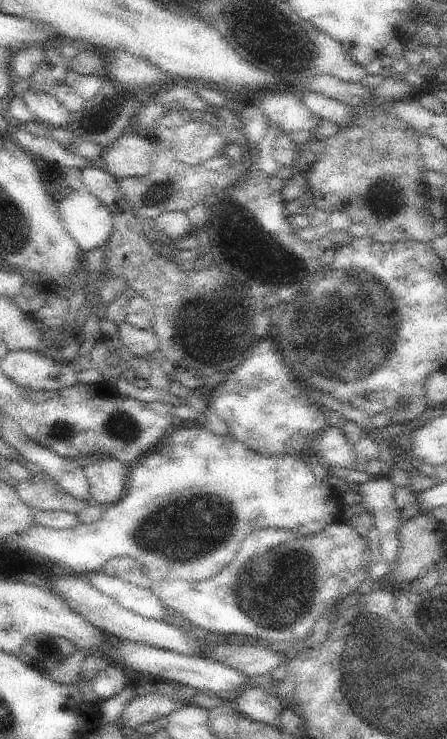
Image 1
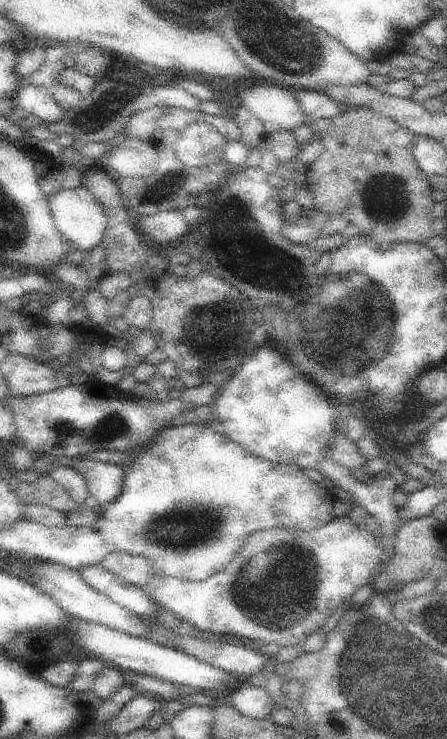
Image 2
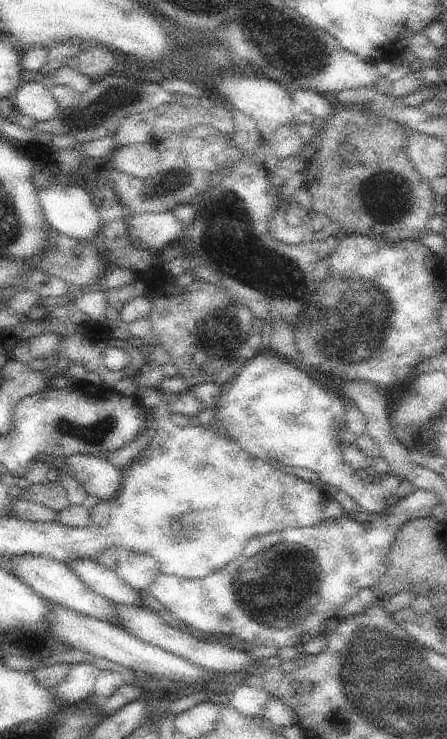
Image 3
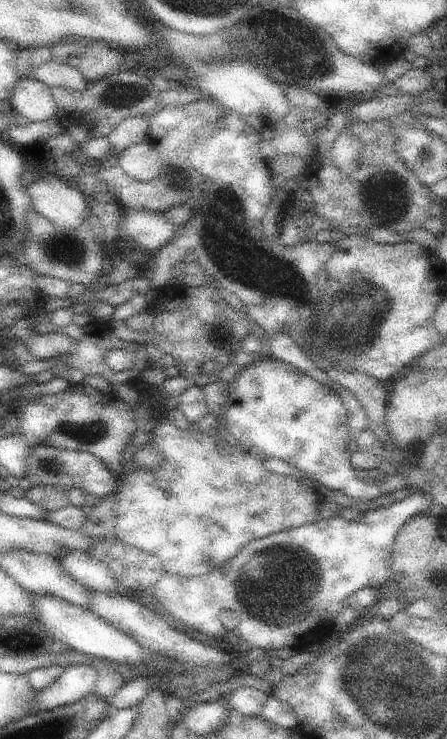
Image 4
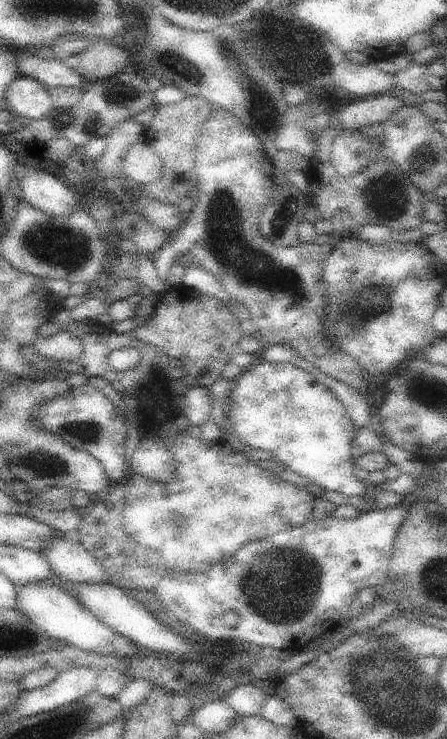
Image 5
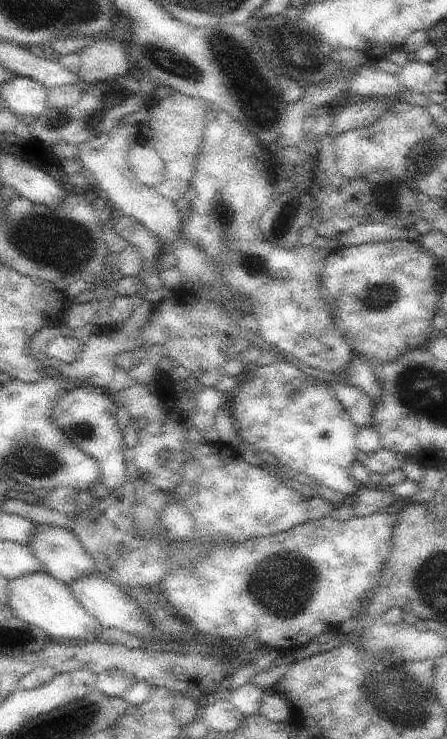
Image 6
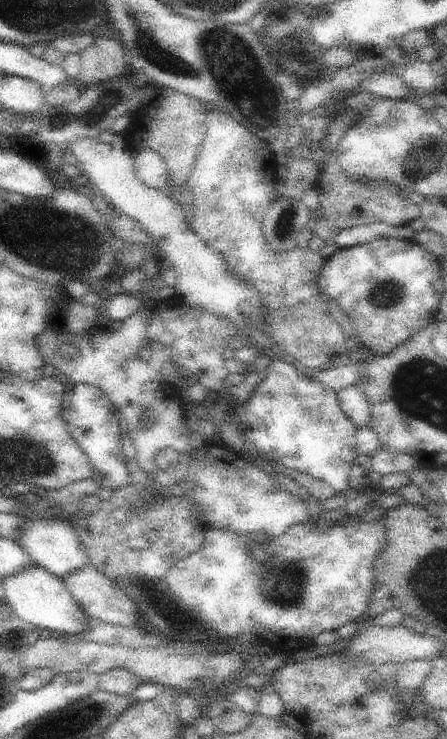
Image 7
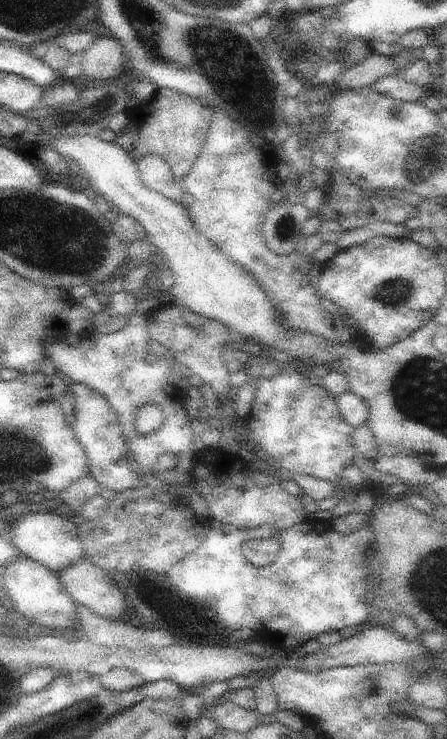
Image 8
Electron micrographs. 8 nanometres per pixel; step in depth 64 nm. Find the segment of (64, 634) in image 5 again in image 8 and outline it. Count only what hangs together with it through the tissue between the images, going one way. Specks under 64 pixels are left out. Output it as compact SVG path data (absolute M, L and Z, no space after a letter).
M22 556L14 564L10 564L2 572L2 576L2 593L9 596L14 608L20 610L27 619L41 625L45 631L50 633L53 633L56 628L58 630L75 628L79 632L80 620L78 620L78 612L76 612L76 603L66 588L62 586L57 573L28 556Z

